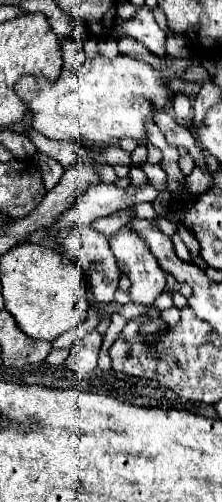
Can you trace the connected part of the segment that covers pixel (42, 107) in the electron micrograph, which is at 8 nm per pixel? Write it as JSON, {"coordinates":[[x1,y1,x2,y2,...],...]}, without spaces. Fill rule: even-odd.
{"coordinates":[[117,55,115,59,109,59,109,57,95,57,95,59,89,59,85,61,77,71,61,71,61,77,55,81,55,83,49,83,45,79,35,79,35,77,23,77,17,85,17,95,21,95,21,99,27,101,29,105,29,111,33,113,33,129,43,133,45,137,49,139,61,139,61,141,89,141,93,145,111,145,115,143,117,139,133,139,133,141,139,141,139,143,145,143,147,141,147,121,153,121,155,119,155,113,167,113,167,107,169,103,173,101,173,93,169,89,169,85,165,83,163,75,159,69,153,69,149,63,143,63,143,61,137,61,137,59,131,59,127,55]]}

